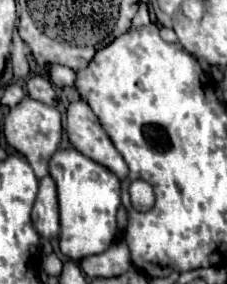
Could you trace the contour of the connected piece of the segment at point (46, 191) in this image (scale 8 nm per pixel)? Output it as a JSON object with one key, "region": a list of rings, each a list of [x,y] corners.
{"region":[[[51,176],[39,180],[39,192],[33,206],[33,226],[35,230],[51,240],[59,234],[59,206],[57,206],[57,190]]]}

